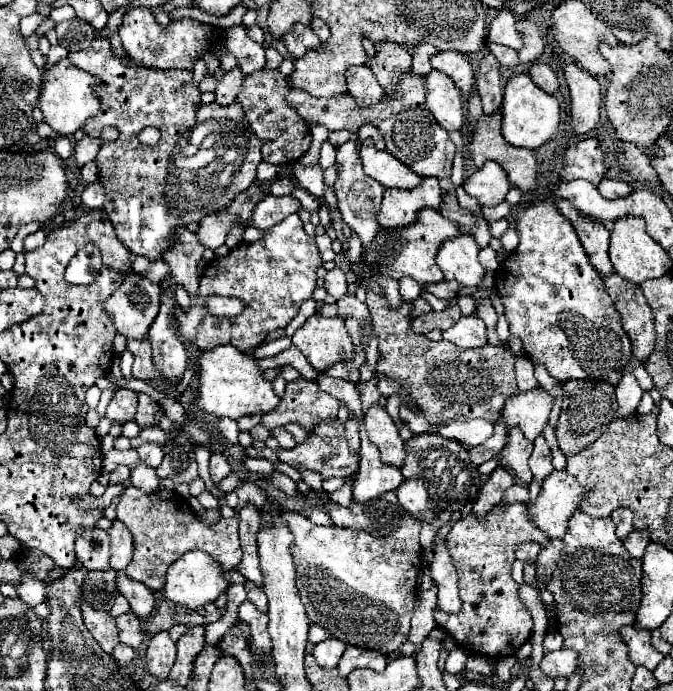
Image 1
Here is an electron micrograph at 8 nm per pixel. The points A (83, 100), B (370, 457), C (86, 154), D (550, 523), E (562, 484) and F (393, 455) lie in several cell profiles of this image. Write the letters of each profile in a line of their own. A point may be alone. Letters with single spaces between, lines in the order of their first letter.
A
B
C
D E
F

